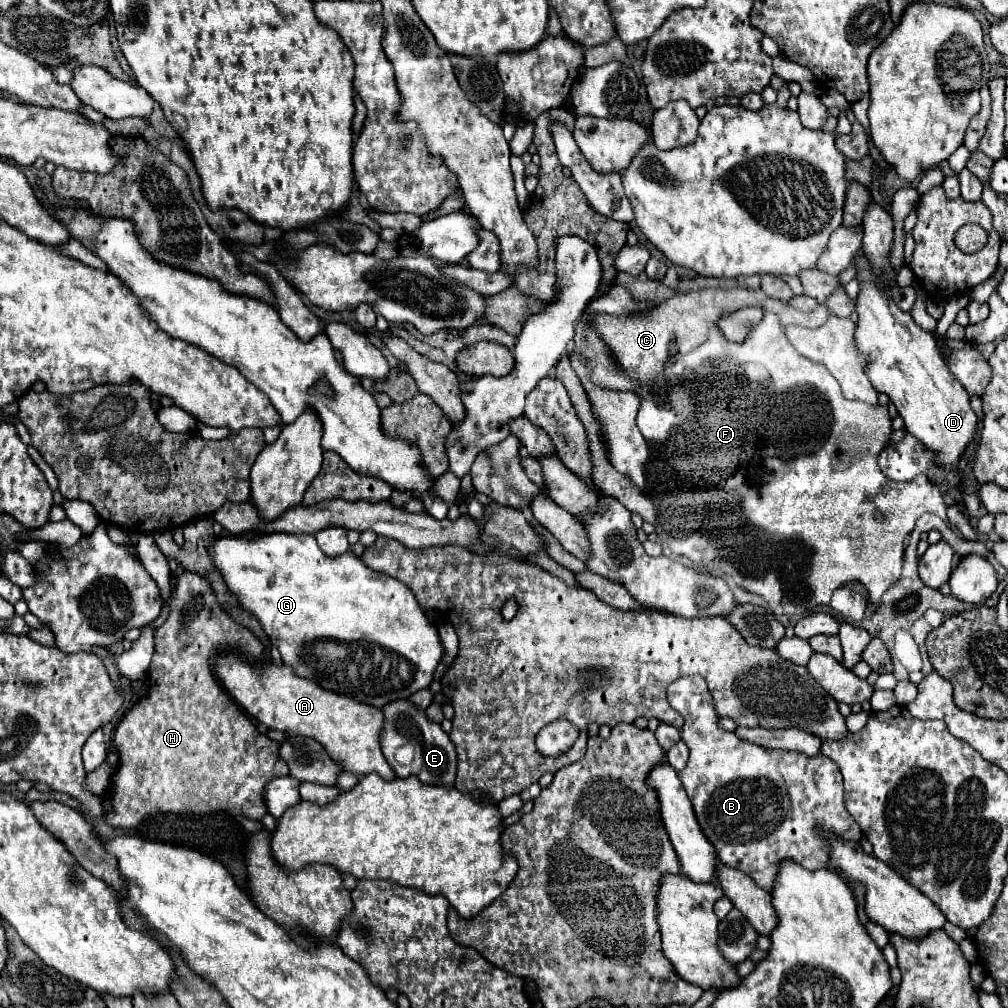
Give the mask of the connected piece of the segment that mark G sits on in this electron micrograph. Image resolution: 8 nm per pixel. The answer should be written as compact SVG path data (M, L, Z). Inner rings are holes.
M264 533L264 535L256 535L256 537L216 537L214 541L210 541L208 545L208 555L212 559L212 563L216 565L216 569L222 573L222 579L228 587L228 591L236 597L238 601L238 607L246 613L250 613L254 619L258 619L258 623L262 625L264 633L268 635L268 639L272 641L274 647L278 647L280 655L282 655L282 661L284 665L292 667L292 671L298 675L298 677L304 677L304 679L314 679L320 687L324 687L326 691L332 691L332 693L340 693L340 695L346 695L346 697L354 697L356 701L360 703L368 703L368 705L376 705L376 707L384 707L386 703L390 701L396 701L396 699L406 699L408 695L420 691L420 689L426 689L430 683L432 683L432 673L436 669L436 665L440 663L440 657L442 657L442 645L440 645L440 639L438 639L438 631L434 625L430 625L430 621L426 619L424 611L418 607L416 603L416 597L412 595L412 591L392 579L390 575L384 575L384 573L376 573L372 569L368 569L356 555L352 555L350 551L340 555L340 557L328 557L320 551L314 535L284 535L284 533ZM322 643L334 643L336 647L336 659L322 659L320 657L320 651L318 647Z

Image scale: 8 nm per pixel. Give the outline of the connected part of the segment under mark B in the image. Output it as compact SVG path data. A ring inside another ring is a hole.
M680 677L674 681L668 687L668 703L684 717L682 739L690 749L690 763L680 771L682 785L692 801L702 833L714 845L714 851L724 865L744 871L762 889L770 891L780 859L794 859L806 869L826 867L828 855L824 855L824 843L816 835L816 825L842 835L844 839L860 839L860 827L844 807L842 775L834 761L826 759L822 753L816 757L806 757L790 751L768 751L720 729L716 725L718 715L712 707L712 697L704 679L700 677Z

